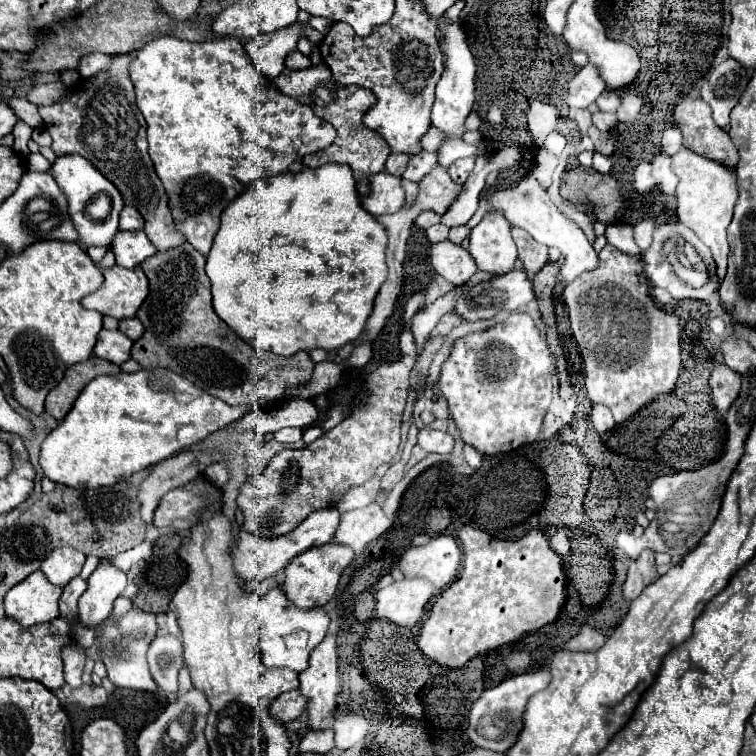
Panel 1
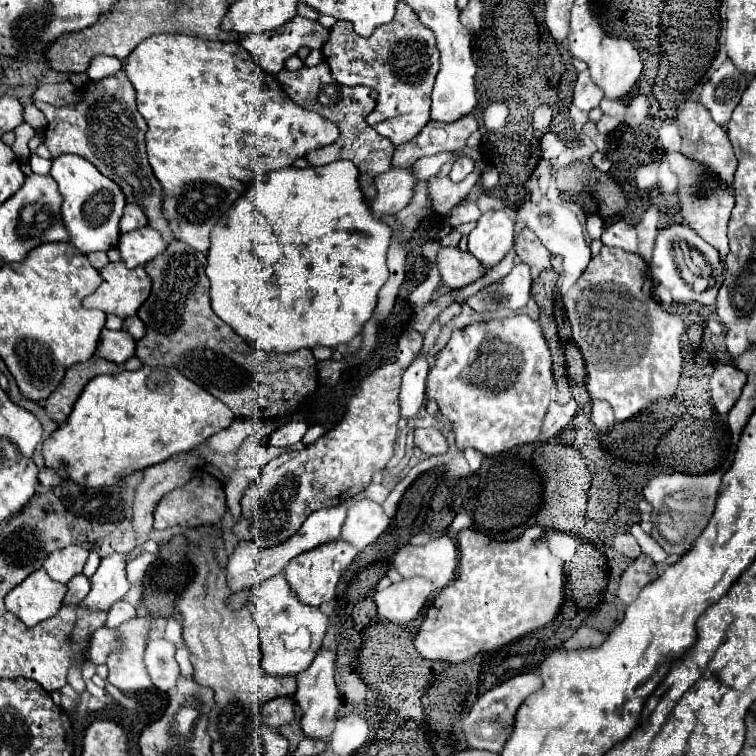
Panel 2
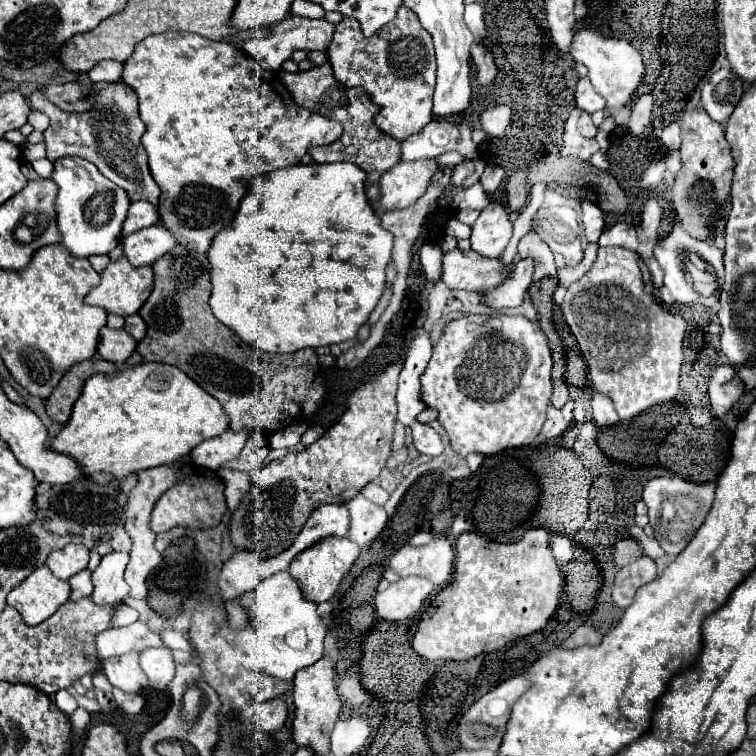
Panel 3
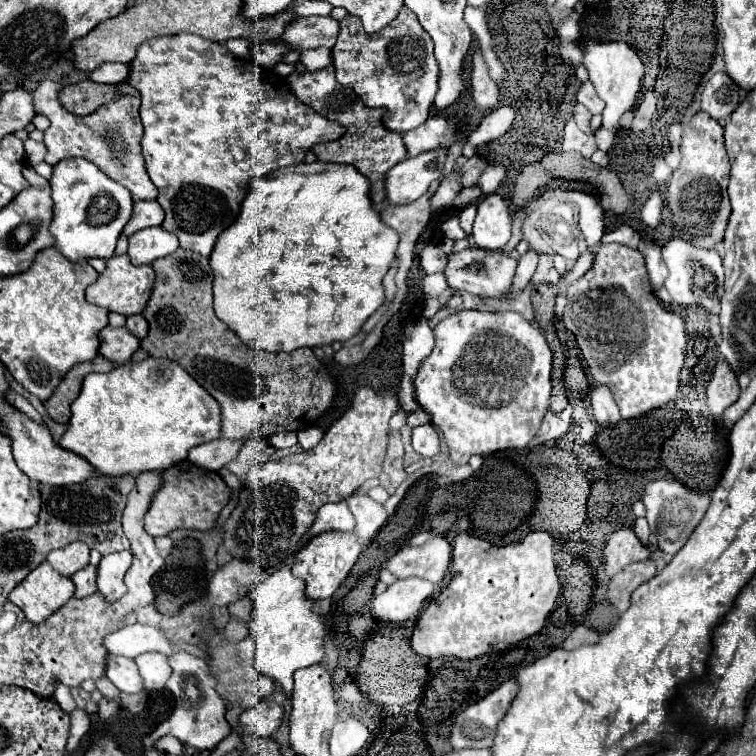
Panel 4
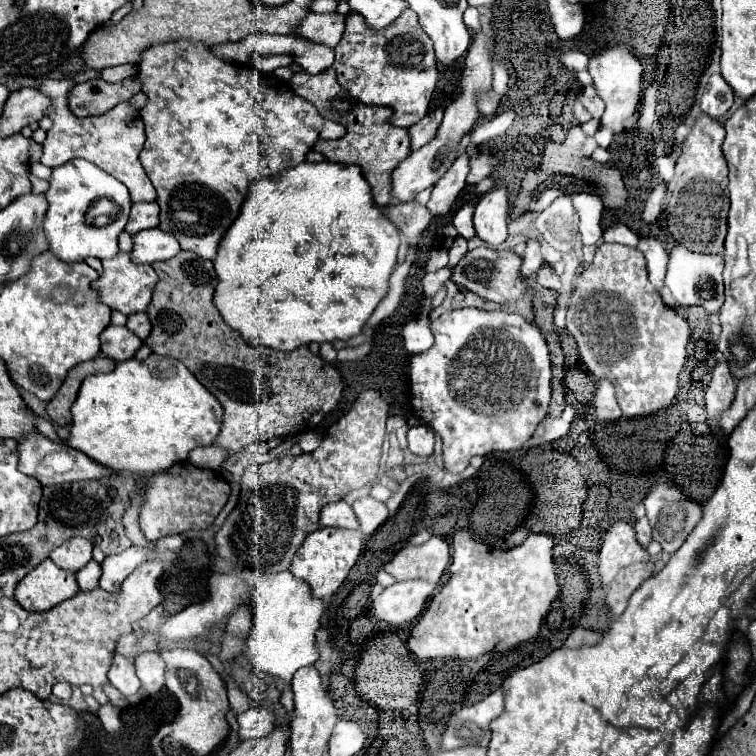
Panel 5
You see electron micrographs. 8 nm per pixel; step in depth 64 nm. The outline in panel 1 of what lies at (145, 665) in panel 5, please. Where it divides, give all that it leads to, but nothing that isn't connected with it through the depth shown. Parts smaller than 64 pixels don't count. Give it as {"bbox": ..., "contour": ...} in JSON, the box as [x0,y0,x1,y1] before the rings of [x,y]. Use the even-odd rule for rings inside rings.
{"bbox":[148,636,184,692],"contour":[[[156,636],[148,650],[148,664],[154,682],[164,692],[178,690],[178,672],[184,666],[182,642],[176,636]]]}

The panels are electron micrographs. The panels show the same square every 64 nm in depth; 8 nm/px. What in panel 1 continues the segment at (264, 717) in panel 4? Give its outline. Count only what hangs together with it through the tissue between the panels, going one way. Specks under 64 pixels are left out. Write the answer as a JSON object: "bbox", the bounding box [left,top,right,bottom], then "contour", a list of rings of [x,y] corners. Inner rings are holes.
{"bbox":[270,690,306,722],"contour":[[[292,690],[288,694],[282,694],[270,706],[270,714],[274,718],[278,718],[280,722],[290,722],[290,720],[298,718],[304,710],[306,710],[306,698],[302,698],[300,690]]]}

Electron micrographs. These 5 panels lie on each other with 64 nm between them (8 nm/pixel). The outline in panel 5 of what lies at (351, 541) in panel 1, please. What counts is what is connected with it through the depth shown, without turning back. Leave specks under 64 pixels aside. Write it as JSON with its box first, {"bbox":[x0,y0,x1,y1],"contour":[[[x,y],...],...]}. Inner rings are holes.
{"bbox":[352,496,388,536],"contour":[[[372,496],[360,498],[352,504],[352,510],[360,522],[360,532],[364,536],[370,536],[372,532],[376,532],[388,518],[388,508],[384,502],[374,500]]]}

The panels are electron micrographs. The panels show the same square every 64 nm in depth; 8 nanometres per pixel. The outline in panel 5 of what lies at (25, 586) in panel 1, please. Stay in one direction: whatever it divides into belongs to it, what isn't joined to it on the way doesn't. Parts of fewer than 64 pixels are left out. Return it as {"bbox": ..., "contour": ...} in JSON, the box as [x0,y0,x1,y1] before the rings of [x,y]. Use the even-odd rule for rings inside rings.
{"bbox":[14,558,78,612],"contour":[[[50,558],[36,566],[14,590],[14,600],[28,612],[46,612],[78,592],[74,572],[58,568]]]}

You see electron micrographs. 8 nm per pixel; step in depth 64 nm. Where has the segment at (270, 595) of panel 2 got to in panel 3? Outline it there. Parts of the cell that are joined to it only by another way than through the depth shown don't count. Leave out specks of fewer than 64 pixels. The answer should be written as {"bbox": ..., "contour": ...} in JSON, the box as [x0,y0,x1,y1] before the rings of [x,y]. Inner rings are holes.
{"bbox":[248,570,326,680],"contour":[[[286,570],[258,584],[254,590],[254,604],[248,608],[248,614],[262,648],[262,670],[268,676],[292,680],[298,670],[308,668],[322,658],[326,626],[316,612],[316,604],[302,598],[298,582]]]}

